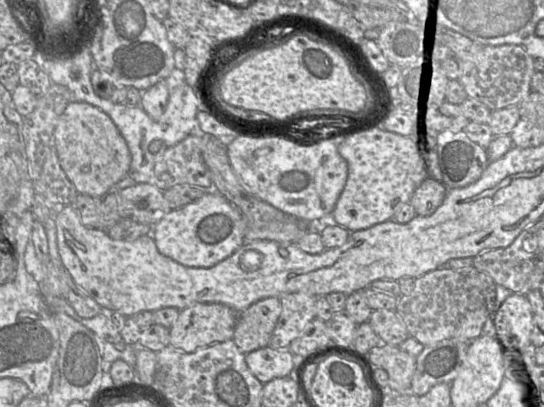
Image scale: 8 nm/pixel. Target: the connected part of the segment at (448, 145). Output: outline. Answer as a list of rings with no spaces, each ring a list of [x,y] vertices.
[[[465,130],[442,131],[442,183],[448,188],[462,188],[476,182],[490,160],[487,149],[472,141]]]

